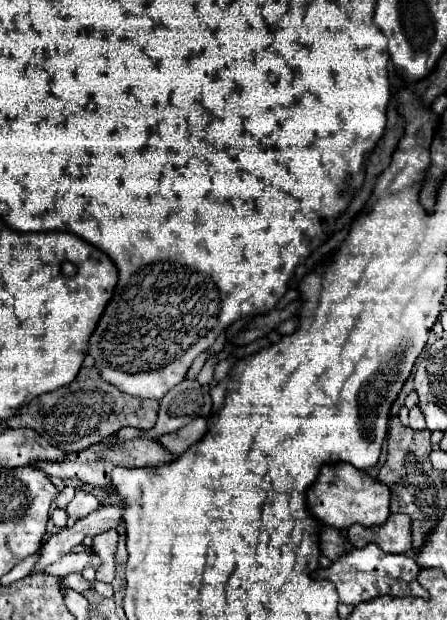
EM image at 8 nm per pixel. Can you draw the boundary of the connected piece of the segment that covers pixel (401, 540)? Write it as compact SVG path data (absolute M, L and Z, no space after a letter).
M391 514L383 526L351 526L347 530L349 540L355 548L377 544L381 550L391 554L405 554L411 550L411 520L405 514Z

